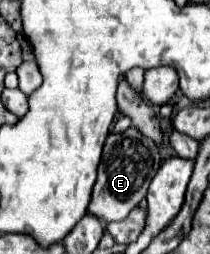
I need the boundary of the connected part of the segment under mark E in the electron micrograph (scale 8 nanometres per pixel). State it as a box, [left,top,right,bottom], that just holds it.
[89,128,161,222]

